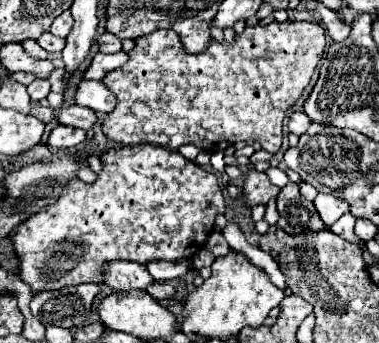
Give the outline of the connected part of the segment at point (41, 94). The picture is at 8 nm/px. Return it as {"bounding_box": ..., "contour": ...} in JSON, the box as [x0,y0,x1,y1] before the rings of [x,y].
{"bounding_box":[27,80,51,102],"contour":[[[35,80],[35,82],[31,82],[31,84],[27,86],[27,92],[29,92],[29,96],[37,102],[37,100],[47,98],[47,94],[51,92],[51,86],[49,86],[49,82],[45,82],[45,80]]]}

